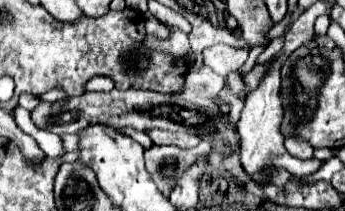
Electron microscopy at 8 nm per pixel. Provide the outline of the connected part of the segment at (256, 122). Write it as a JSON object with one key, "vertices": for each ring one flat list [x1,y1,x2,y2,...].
{"vertices":[[282,53,264,61,266,73,264,73,260,85,244,97,244,109,242,109,240,121,236,125,238,135,240,135,240,163,248,175,254,175,254,173,262,171,264,167,274,165,274,167,288,169,296,177,304,177,304,175,318,171,322,161,318,161,318,159,308,159,308,161,296,159,284,147,284,137,280,131,280,123,284,117,284,105,280,99,280,89,282,89,282,77,280,77,282,63,280,61,282,61]]}

